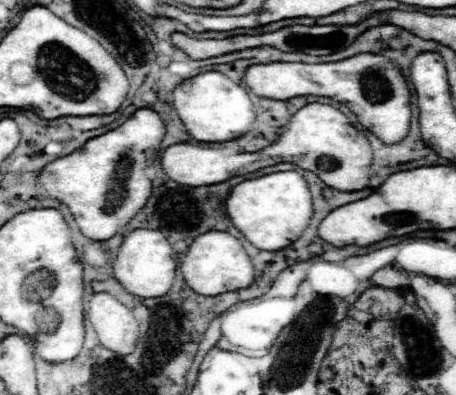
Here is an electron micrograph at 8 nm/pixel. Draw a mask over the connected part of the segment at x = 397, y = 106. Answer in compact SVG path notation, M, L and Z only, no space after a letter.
M360 53L336 63L258 63L246 69L246 85L266 99L292 99L300 95L332 97L346 105L358 121L384 143L398 143L410 129L410 91L400 69L382 55Z

